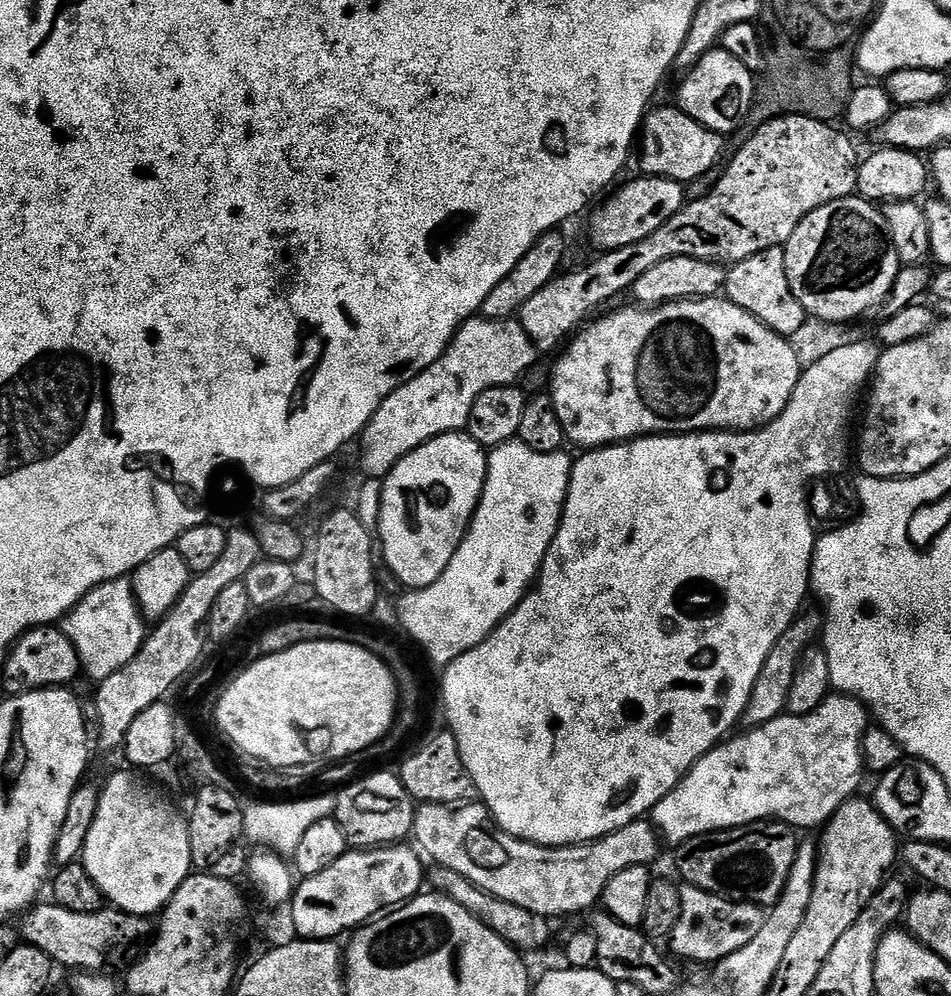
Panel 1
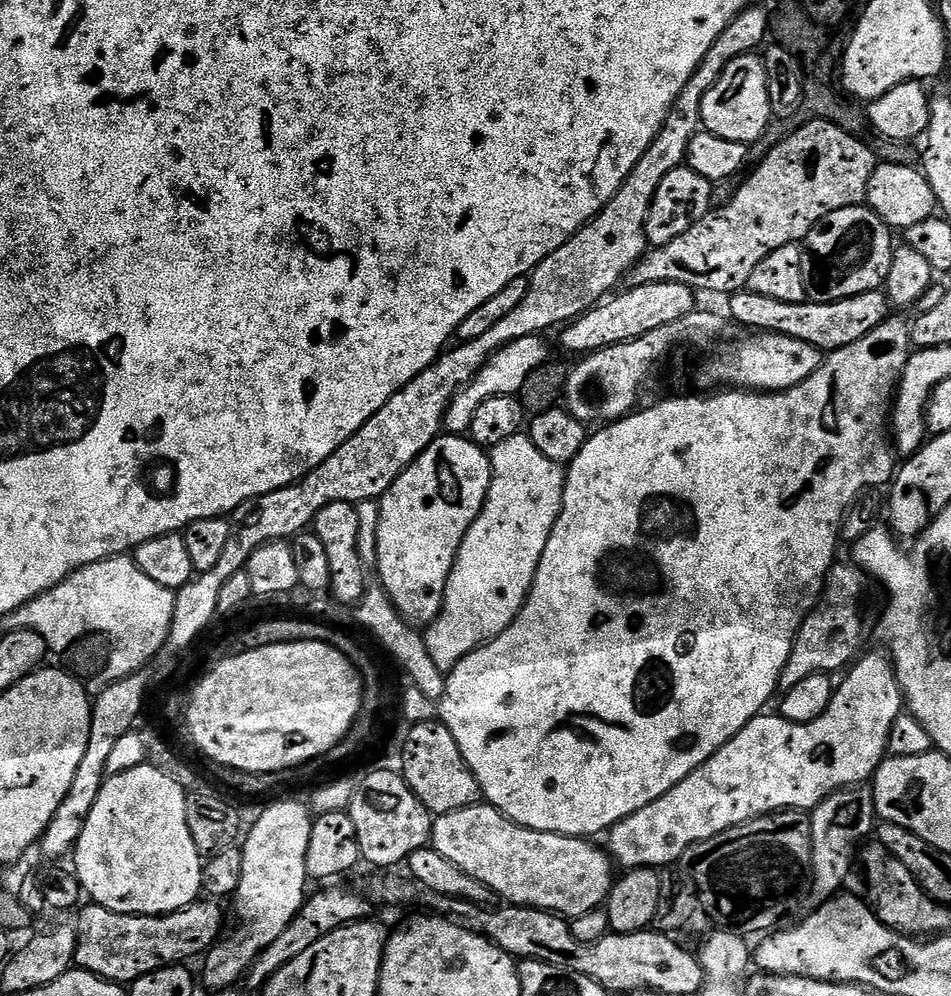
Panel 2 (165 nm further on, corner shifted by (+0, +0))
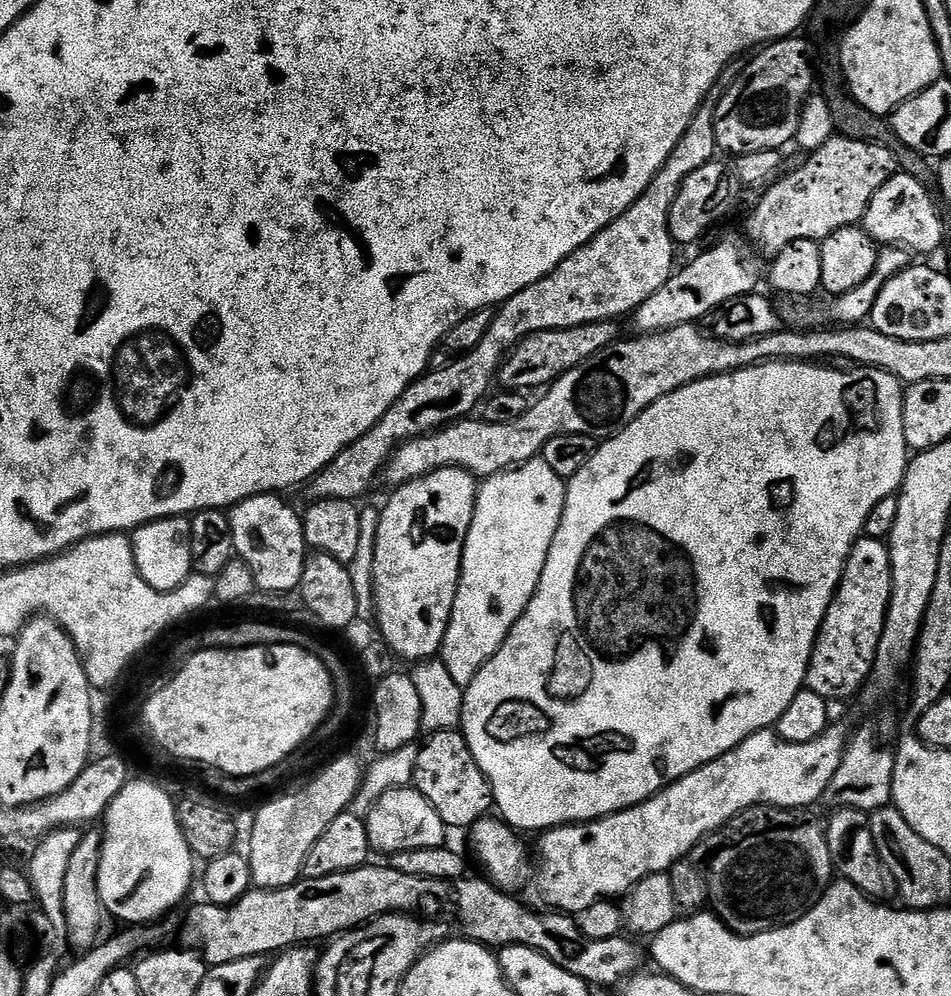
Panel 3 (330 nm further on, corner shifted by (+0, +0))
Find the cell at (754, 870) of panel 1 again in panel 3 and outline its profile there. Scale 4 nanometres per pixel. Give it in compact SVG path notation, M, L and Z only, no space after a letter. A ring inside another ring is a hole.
M757 806L748 808L745 812L739 812L734 819L729 820L722 828L716 829L714 832L708 833L690 853L690 859L700 872L706 878L706 886L708 887L708 904L711 911L720 917L720 921L732 931L737 932L739 936L757 936L763 932L768 932L772 928L785 928L794 922L798 922L805 914L809 912L813 906L818 903L824 896L824 891L834 880L834 869L832 866L832 855L830 854L830 846L826 842L824 833L825 825L816 821L816 816L812 810L803 808L774 808L771 806Z

